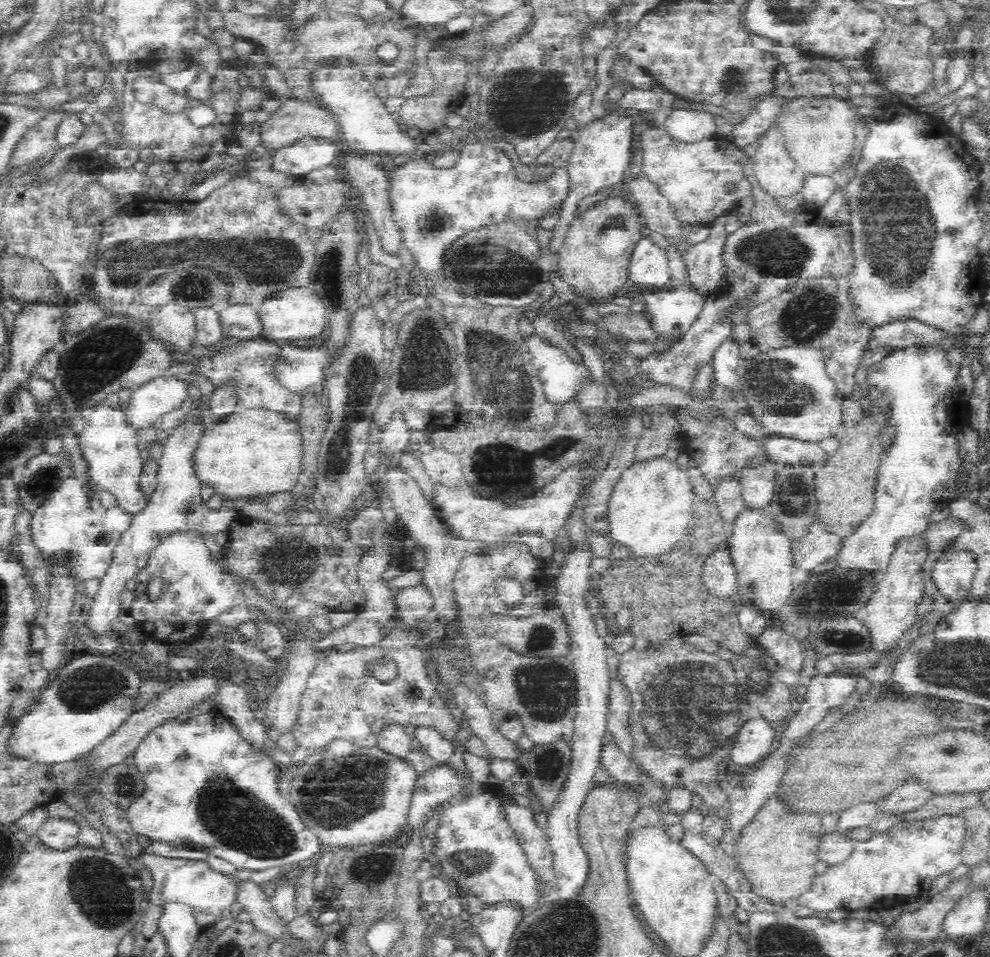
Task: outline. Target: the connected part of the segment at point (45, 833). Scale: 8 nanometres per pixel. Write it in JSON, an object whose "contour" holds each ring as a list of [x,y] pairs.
{"contour":[[[52,818],[35,832],[44,848],[66,851],[77,844],[79,825],[72,820]]]}

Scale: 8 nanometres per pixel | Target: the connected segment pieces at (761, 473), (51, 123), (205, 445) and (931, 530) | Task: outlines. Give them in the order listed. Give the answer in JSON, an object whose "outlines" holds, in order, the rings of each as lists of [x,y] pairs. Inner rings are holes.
{"outlines":[[[[768,459],[742,472],[737,481],[741,497],[749,510],[762,510],[770,504],[776,486],[776,474],[776,467]]],[[[52,114],[52,116],[38,122],[36,126],[30,127],[11,152],[7,162],[8,169],[14,166],[20,168],[20,166],[40,163],[50,157],[54,148],[59,149],[54,140],[54,134],[64,115],[66,114]]],[[[247,409],[242,412],[242,414],[232,413],[222,422],[210,423],[206,426],[205,431],[200,437],[198,444],[195,446],[194,452],[191,456],[191,468],[194,471],[194,476],[202,483],[202,484],[210,484],[216,493],[222,493],[223,498],[231,502],[233,504],[245,501],[248,498],[262,498],[264,496],[269,497],[271,494],[277,492],[286,492],[289,491],[296,482],[296,477],[298,476],[298,471],[300,468],[300,459],[302,454],[302,439],[301,436],[298,436],[298,432],[294,430],[294,426],[292,423],[288,422],[286,419],[286,415],[282,415],[281,413],[274,413],[270,411],[266,411],[263,409]]],[[[950,512],[942,520],[939,520],[934,526],[928,527],[926,532],[926,541],[930,551],[944,551],[964,532],[970,532],[972,525],[960,517],[956,517]]]]}

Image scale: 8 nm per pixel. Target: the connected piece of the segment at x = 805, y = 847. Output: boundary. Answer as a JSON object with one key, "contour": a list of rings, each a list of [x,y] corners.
{"contour":[[[770,798],[758,816],[743,830],[736,842],[735,861],[750,884],[752,893],[768,903],[786,908],[798,904],[799,899],[813,886],[820,844],[820,816],[818,814],[782,814],[782,806]]]}

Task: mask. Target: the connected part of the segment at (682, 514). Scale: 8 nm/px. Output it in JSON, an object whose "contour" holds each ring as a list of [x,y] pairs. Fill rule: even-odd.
{"contour":[[[663,455],[638,462],[622,473],[611,494],[607,508],[607,535],[615,544],[626,546],[636,557],[657,558],[658,554],[668,554],[678,540],[686,538],[697,498],[688,474],[674,461]]]}

